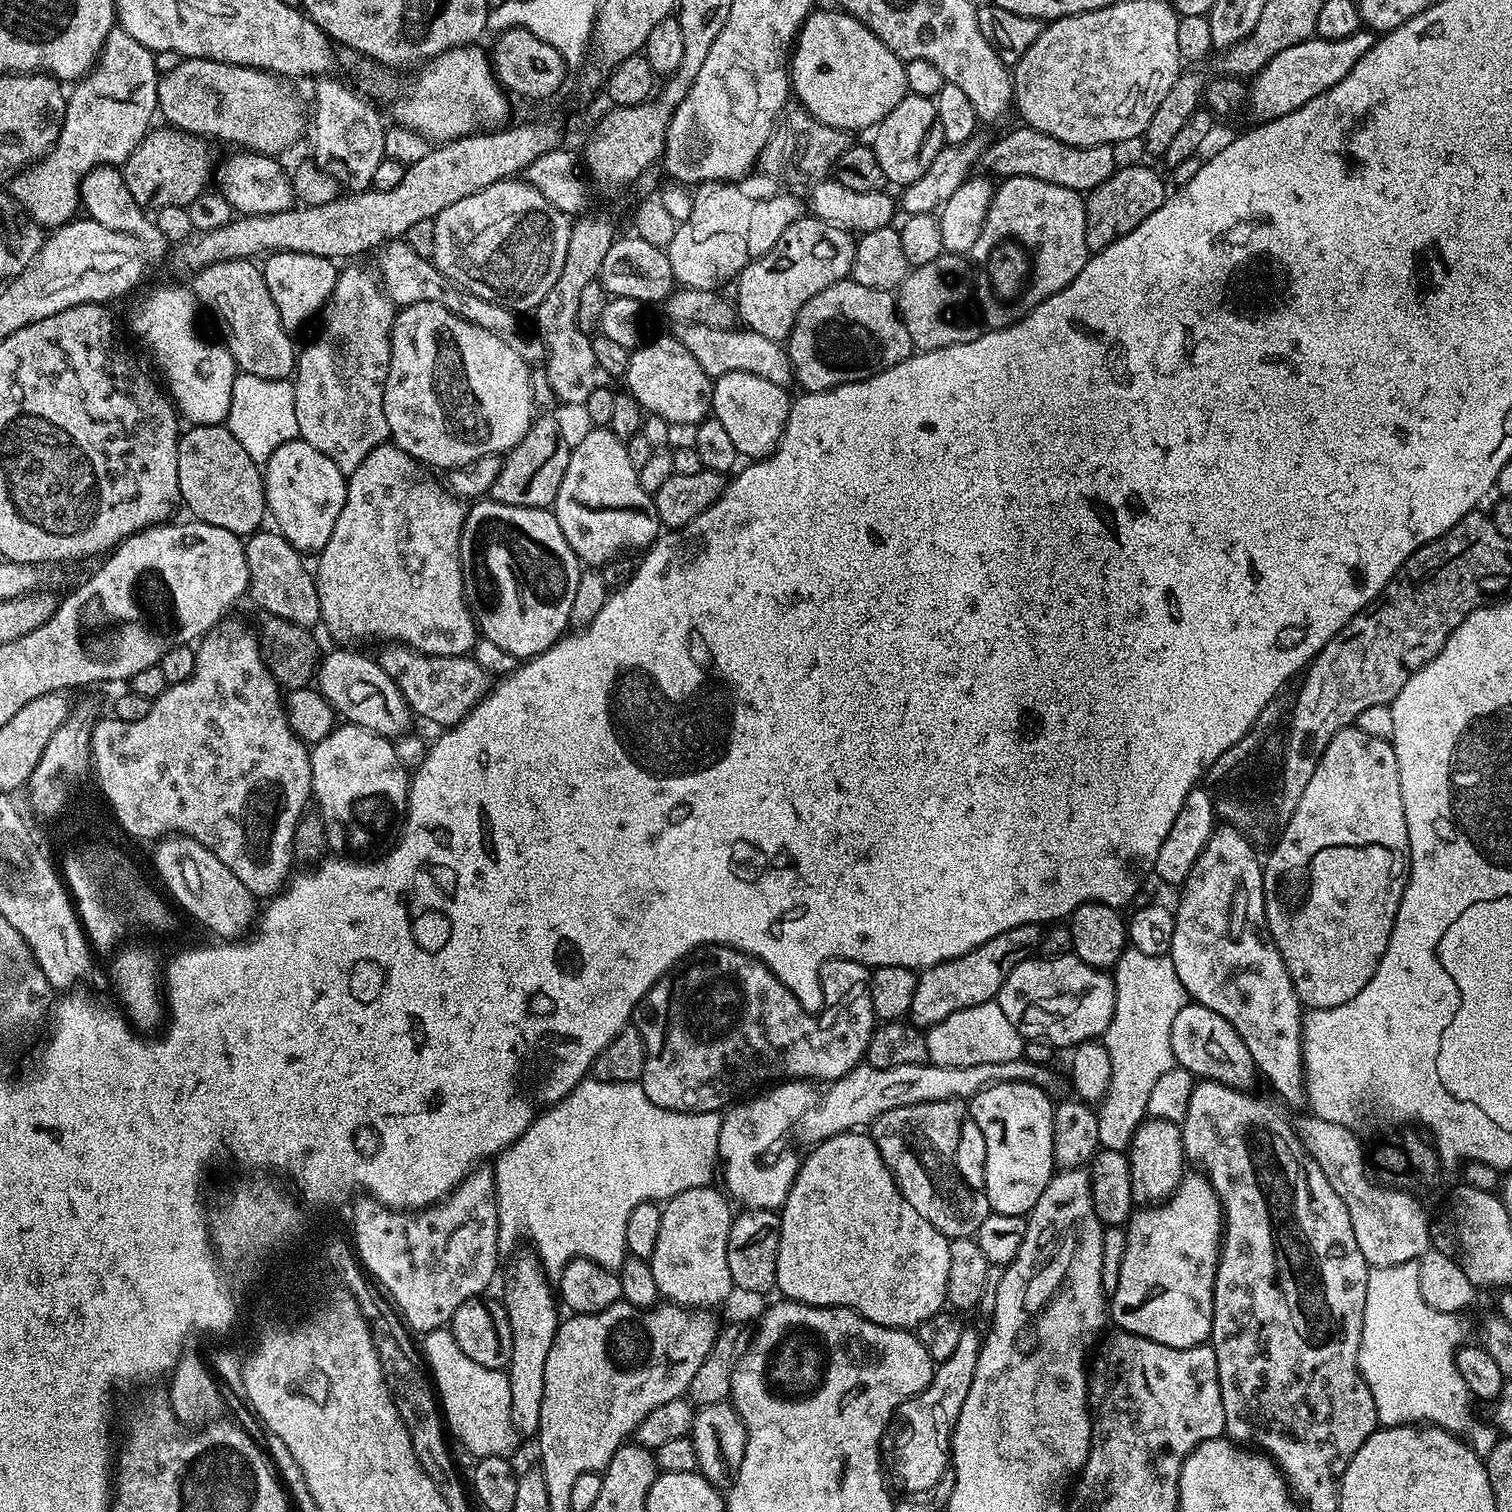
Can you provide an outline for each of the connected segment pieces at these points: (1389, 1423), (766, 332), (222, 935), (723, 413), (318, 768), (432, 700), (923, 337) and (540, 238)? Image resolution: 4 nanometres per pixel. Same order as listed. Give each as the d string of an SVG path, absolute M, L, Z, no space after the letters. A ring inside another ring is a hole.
M1406 1261L1404 1264L1385 1268L1373 1267L1369 1271L1366 1286L1366 1310L1362 1322L1358 1366L1366 1386L1370 1386L1370 1394L1376 1407L1376 1419L1383 1427L1393 1428L1399 1424L1416 1426L1427 1422L1437 1428L1444 1428L1447 1432L1463 1434L1470 1447L1481 1458L1487 1458L1496 1445L1498 1429L1495 1423L1479 1424L1472 1420L1472 1412L1468 1409L1470 1393L1466 1382L1462 1382L1462 1374L1458 1374L1456 1365L1456 1349L1466 1340L1463 1318L1463 1315L1457 1313L1439 1312L1426 1304L1419 1289L1417 1261Z
M811 214L794 222L774 242L770 254L749 259L735 281L734 303L743 327L771 340L787 341L802 306L814 294L834 286L851 273L855 249L853 233L846 228L817 220Z
M179 834L163 837L156 846L152 852L152 864L161 882L202 927L209 928L216 935L213 937L232 942L243 937L255 925L258 919L257 897L238 882L234 870L230 870L218 854L202 846L202 842Z
M731 372L715 377L712 382L712 411L711 415L722 427L728 431L728 435L734 442L734 446L740 452L741 457L755 462L776 451L778 442L784 433L786 418L792 409L793 397L788 388L778 386L774 382L766 382L766 378L758 378L758 374L746 374L745 372Z
M341 723L322 742L311 745L312 795L315 807L324 820L328 846L336 854L368 852L376 844L376 836L395 837L401 831L408 810L409 769L398 760L395 743L357 724Z
M389 643L378 655L378 663L386 674L402 690L406 702L417 717L441 724L441 729L454 727L490 691L490 677L471 655L428 656L425 652L415 652L407 644Z
M945 254L934 258L934 262L926 262L926 266L912 268L908 276L900 283L900 287L895 293L896 306L900 314L900 321L904 323L912 339L913 349L929 352L976 339L978 328L968 321L968 308L964 305L964 299L967 296L969 299L970 296L970 280L969 277L968 280L964 277L964 264L966 268L966 260L963 255Z
M527 179L499 180L494 182L494 186L486 186L486 190L478 190L478 194L470 194L470 198L462 198L462 202L454 202L454 206L446 206L446 210L437 214L434 220L434 250L430 259L438 270L442 270L442 274L446 274L446 278L458 282L466 290L491 300L493 304L503 304L504 307L523 314L527 308L528 311L535 310L542 302L542 298L546 298L546 294L550 294L550 286L554 286L554 282L558 282L558 274L562 274L562 265L566 263L566 250L570 246L572 226L573 221L570 219L569 213L559 212L557 208L550 206L550 202L546 202L546 198L542 194L538 194L538 190L534 190L534 186L530 186Z

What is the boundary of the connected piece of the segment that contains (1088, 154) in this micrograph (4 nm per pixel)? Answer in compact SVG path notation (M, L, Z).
M1019 127L1014 129L1013 132L1006 133L1001 140L995 141L993 139L984 151L982 157L983 167L988 167L989 170L987 169L987 171L993 177L1025 176L1026 178L1038 178L1042 182L1050 182L1054 186L1066 186L1075 192L1087 194L1102 182L1106 182L1106 178L1110 178L1116 172L1118 167L1118 161L1116 161L1117 149L1113 145L1099 144L1089 148L1075 148L1058 138L1050 138L1050 134L1042 134L1037 128Z

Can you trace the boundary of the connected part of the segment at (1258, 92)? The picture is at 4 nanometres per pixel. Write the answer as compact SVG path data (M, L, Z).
M1361 30L1350 34L1350 38L1322 40L1313 38L1298 42L1298 46L1290 46L1282 50L1262 71L1251 77L1250 87L1246 92L1246 108L1252 111L1253 121L1263 122L1282 118L1282 114L1290 114L1298 110L1298 106L1306 106L1310 98L1318 98L1330 86L1338 86L1350 70L1354 70L1354 62L1370 50L1374 42L1371 31Z

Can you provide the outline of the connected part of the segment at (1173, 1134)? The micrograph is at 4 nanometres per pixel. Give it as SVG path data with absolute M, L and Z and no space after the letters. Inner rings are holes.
M1148 1118L1139 1124L1126 1155L1130 1162L1130 1190L1136 1206L1151 1206L1167 1200L1186 1175L1186 1157L1180 1124L1175 1120Z

